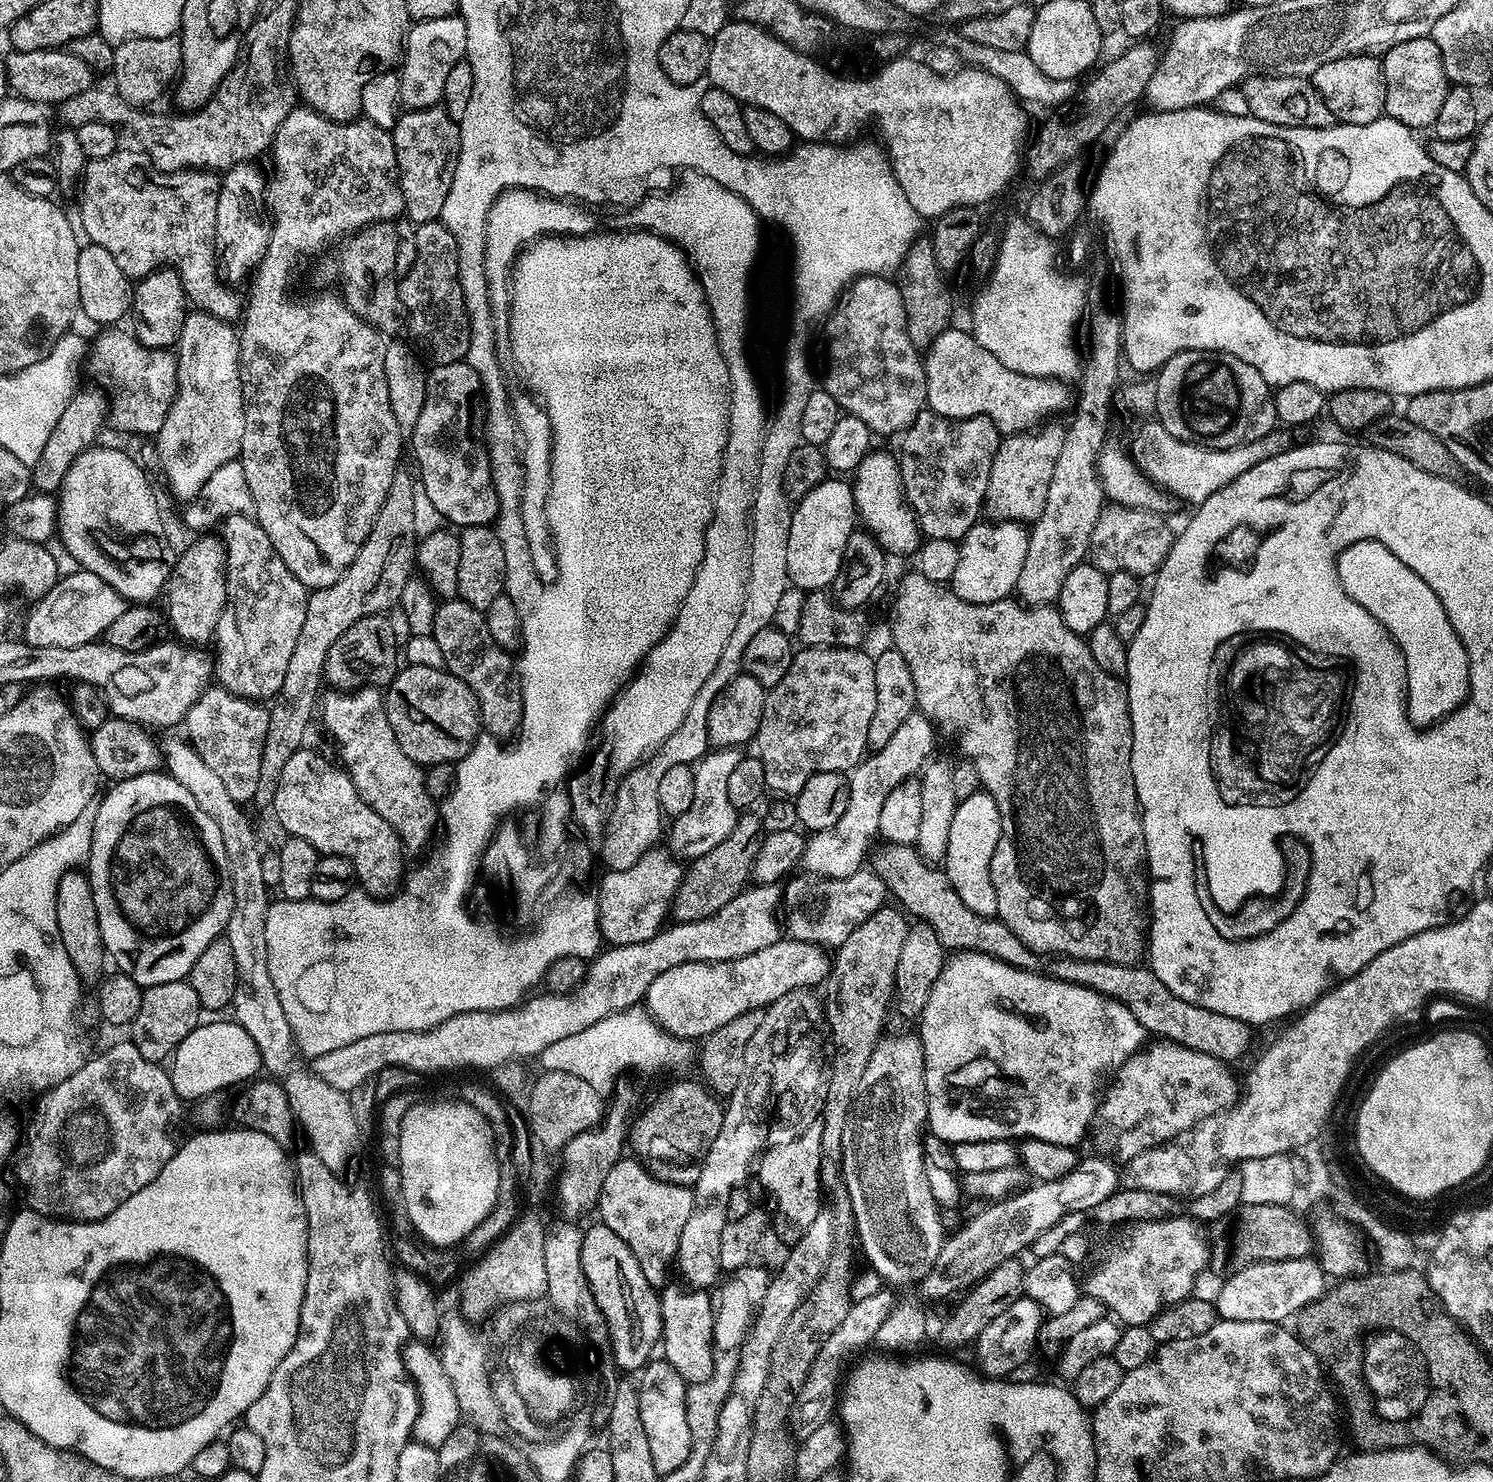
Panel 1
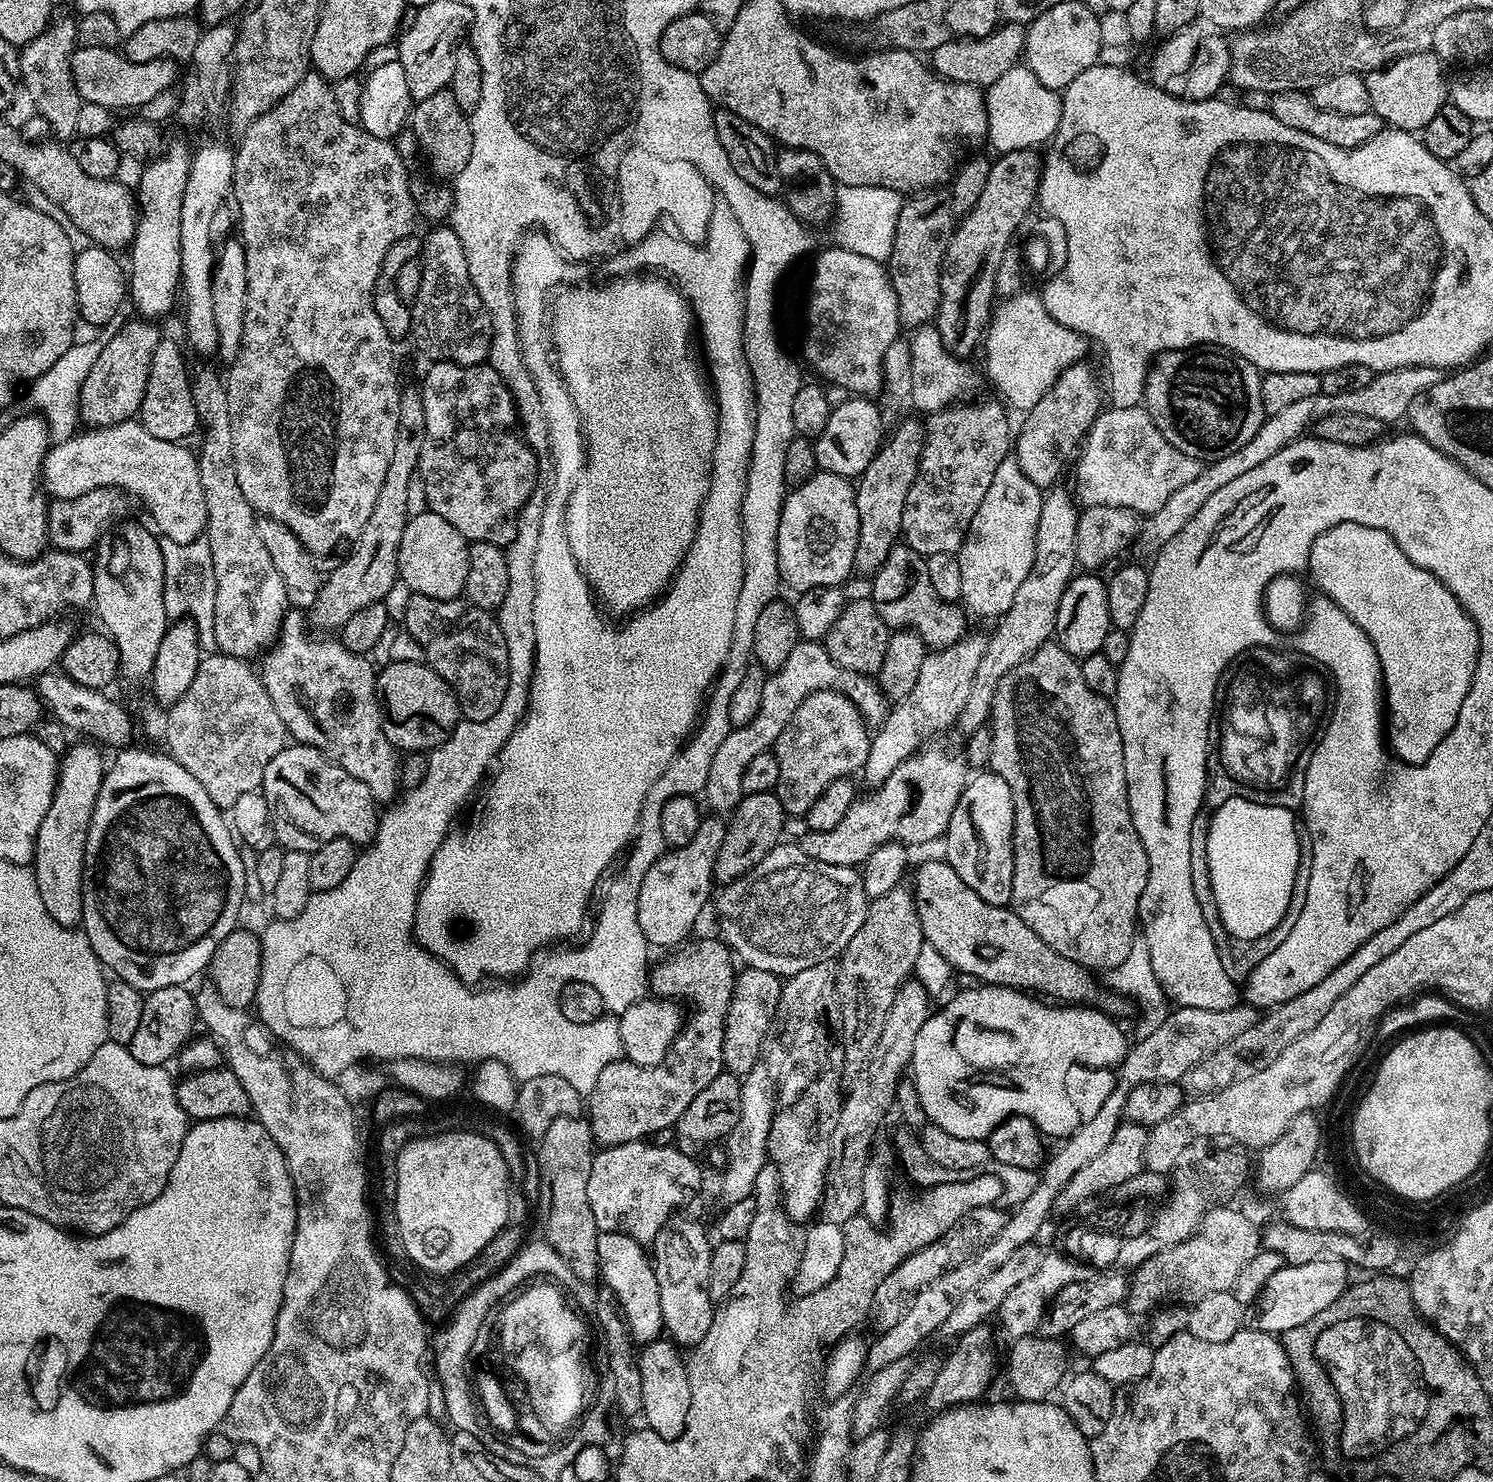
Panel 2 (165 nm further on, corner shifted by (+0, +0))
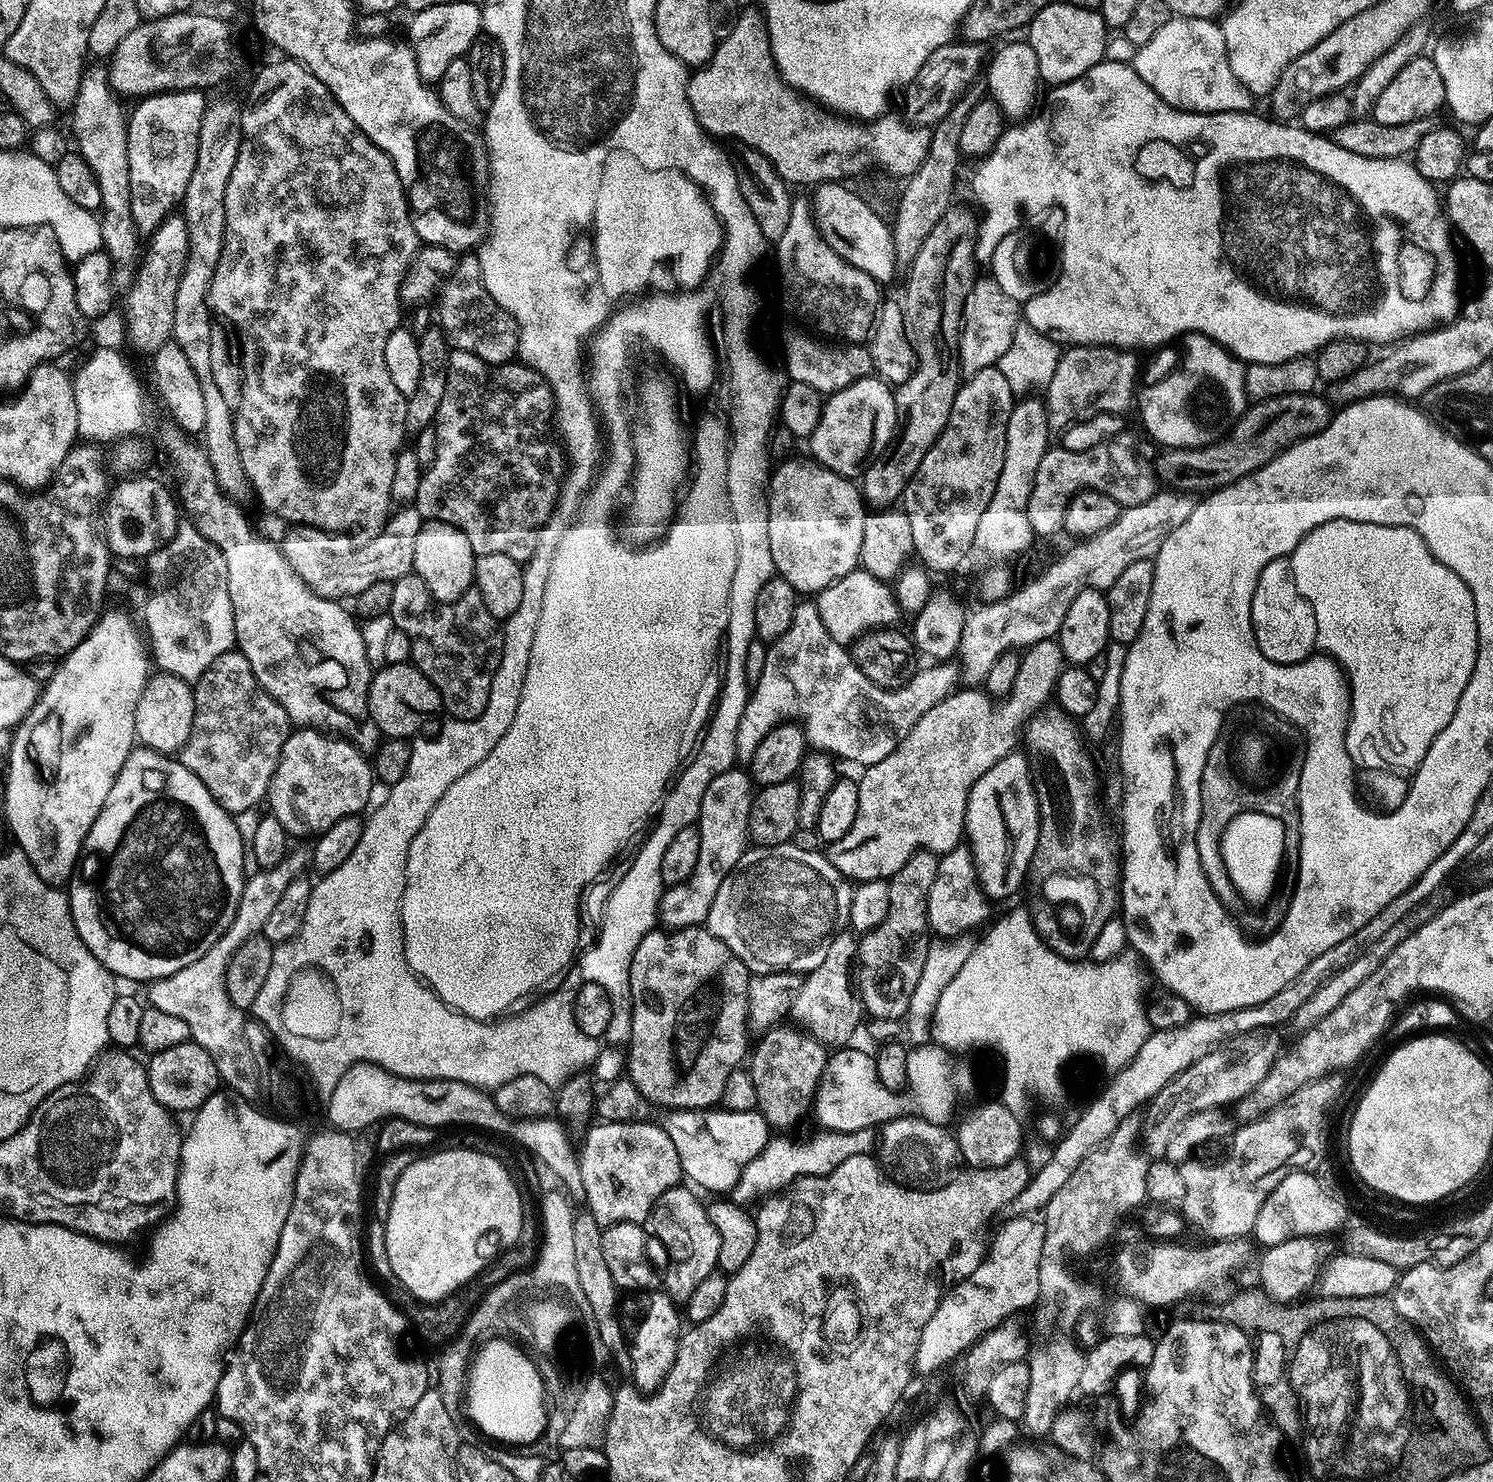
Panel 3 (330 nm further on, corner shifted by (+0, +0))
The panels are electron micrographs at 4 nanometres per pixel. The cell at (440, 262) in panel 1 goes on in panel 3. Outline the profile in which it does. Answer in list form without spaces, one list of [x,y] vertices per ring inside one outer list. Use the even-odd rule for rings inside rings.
[[[466,254],[457,261],[455,271],[441,284],[437,302],[436,322],[451,349],[472,353],[492,365],[507,364],[517,355],[519,328],[513,317],[502,310],[486,290],[477,255]]]

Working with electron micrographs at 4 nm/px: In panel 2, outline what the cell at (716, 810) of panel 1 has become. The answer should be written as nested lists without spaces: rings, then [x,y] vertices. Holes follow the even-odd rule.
[[[798,643],[794,650],[790,650],[790,658],[786,658],[784,665],[765,679],[762,706],[758,706],[758,714],[754,714],[754,719],[746,726],[733,728],[726,734],[722,746],[718,746],[718,754],[714,754],[710,765],[710,775],[706,777],[706,786],[702,793],[702,800],[705,800],[703,803],[708,803],[712,807],[711,811],[716,814],[735,813],[740,799],[745,795],[742,790],[742,773],[746,771],[747,764],[754,759],[754,754],[762,754],[773,747],[784,728],[793,721],[795,711],[808,695],[828,689],[835,689],[847,695],[868,726],[883,724],[890,711],[889,701],[880,691],[880,685],[875,679],[838,667],[827,654],[823,643]]]

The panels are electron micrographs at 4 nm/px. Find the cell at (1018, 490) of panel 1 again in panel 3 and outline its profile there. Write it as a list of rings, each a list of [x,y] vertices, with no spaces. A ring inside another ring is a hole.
[[[1072,346],[1061,351],[1054,378],[1050,378],[1047,386],[1052,390],[1052,420],[1064,424],[1072,412],[1084,416],[1092,392],[1134,392],[1136,374],[1138,378],[1136,356],[1135,351],[1107,346]]]

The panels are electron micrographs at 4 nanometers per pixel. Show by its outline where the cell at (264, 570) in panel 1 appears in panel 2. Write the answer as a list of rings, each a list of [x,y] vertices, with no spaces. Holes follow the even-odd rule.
[[[204,368],[200,373],[195,373],[192,376],[192,397],[194,398],[194,406],[196,407],[199,419],[202,421],[202,432],[204,428],[205,444],[198,448],[198,455],[196,461],[198,462],[198,474],[202,476],[202,490],[206,494],[206,510],[208,511],[208,526],[206,529],[206,539],[210,546],[211,557],[214,561],[219,561],[222,556],[248,556],[244,560],[244,564],[232,564],[228,569],[217,571],[217,598],[214,600],[214,638],[216,639],[215,647],[219,649],[225,656],[237,656],[240,660],[248,660],[252,656],[259,657],[261,653],[272,647],[276,643],[280,627],[284,624],[284,617],[290,611],[288,605],[288,596],[290,597],[290,590],[286,586],[286,582],[282,582],[282,574],[278,574],[278,569],[274,567],[274,561],[270,558],[270,550],[266,550],[266,545],[262,543],[262,538],[258,538],[258,526],[256,525],[257,513],[253,512],[250,502],[246,502],[246,494],[242,494],[242,486],[238,486],[238,470],[234,470],[234,446],[230,442],[230,414],[228,413],[228,390],[223,379],[220,380],[211,372],[210,369]],[[208,472],[217,472],[216,480],[220,483],[220,488],[212,489],[212,480]],[[220,507],[237,508],[240,513],[237,516],[219,516]]]

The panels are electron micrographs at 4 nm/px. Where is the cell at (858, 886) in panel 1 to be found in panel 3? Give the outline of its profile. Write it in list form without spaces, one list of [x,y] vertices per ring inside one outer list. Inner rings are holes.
[[[790,842],[773,848],[752,846],[744,851],[734,870],[726,874],[722,886],[718,886],[706,927],[714,938],[726,942],[726,946],[738,954],[749,973],[758,976],[771,972],[807,974],[822,966],[822,958],[826,958],[832,939],[849,927],[852,890],[853,885],[829,862],[823,851],[798,850]]]

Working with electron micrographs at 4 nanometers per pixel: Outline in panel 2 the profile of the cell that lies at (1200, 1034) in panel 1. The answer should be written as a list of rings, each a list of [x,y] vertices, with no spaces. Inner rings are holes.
[[[947,859],[928,860],[916,872],[916,877],[910,881],[912,896],[916,899],[916,910],[918,912],[918,922],[922,926],[924,943],[934,946],[939,954],[942,954],[952,970],[961,972],[964,976],[973,976],[973,981],[981,985],[997,984],[1003,988],[1015,988],[1021,992],[1035,994],[1040,998],[1047,998],[1052,1002],[1067,1002],[1069,1005],[1076,1006],[1079,1004],[1092,1004],[1099,998],[1100,1001],[1108,1004],[1109,1011],[1115,1017],[1127,1010],[1128,1003],[1123,997],[1117,996],[1115,991],[1103,992],[1096,985],[1096,980],[1089,969],[1083,968],[1078,962],[1070,962],[1070,958],[1062,958],[1058,950],[1050,950],[1022,918],[1012,911],[1008,906],[990,906],[990,902],[982,902],[958,874],[949,866]]]

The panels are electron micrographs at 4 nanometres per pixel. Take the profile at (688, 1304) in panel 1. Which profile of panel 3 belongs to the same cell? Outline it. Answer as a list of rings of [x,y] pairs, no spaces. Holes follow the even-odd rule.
[[[684,1187],[666,1190],[666,1194],[662,1194],[662,1198],[658,1198],[658,1202],[652,1207],[646,1221],[651,1239],[655,1243],[657,1240],[672,1259],[672,1265],[663,1269],[662,1288],[671,1300],[677,1302],[687,1302],[702,1280],[717,1271],[718,1262],[718,1230],[714,1230],[714,1222],[710,1222],[705,1201],[700,1201],[691,1187]]]

